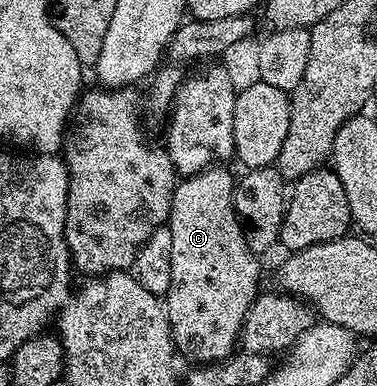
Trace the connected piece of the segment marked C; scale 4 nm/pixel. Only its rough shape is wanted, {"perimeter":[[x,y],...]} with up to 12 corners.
{"perimeter":[[235,176],[175,186],[175,352],[229,359],[260,294]]}

